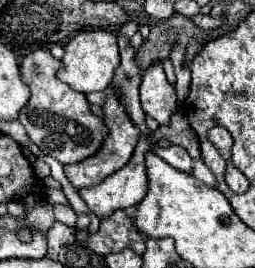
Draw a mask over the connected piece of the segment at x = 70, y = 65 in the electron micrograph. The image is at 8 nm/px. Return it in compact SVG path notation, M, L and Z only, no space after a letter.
M84 30L78 32L66 46L66 54L62 58L64 68L60 70L58 78L66 82L72 90L88 94L96 90L106 90L112 82L114 70L120 64L120 54L118 54L118 44L116 44L116 34L106 32L106 30Z

